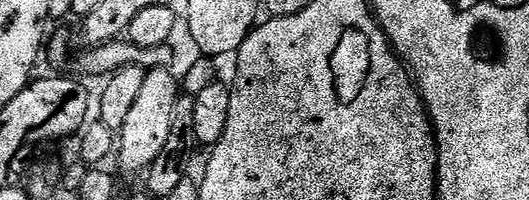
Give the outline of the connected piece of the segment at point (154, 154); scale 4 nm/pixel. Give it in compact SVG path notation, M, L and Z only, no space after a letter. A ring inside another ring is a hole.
M157 67L147 71L145 81L141 81L141 90L133 109L129 109L129 117L125 117L125 125L117 139L117 159L119 167L127 175L146 172L148 167L161 157L161 149L165 149L165 141L169 141L169 128L173 126L173 109L181 94L180 80L171 69Z

